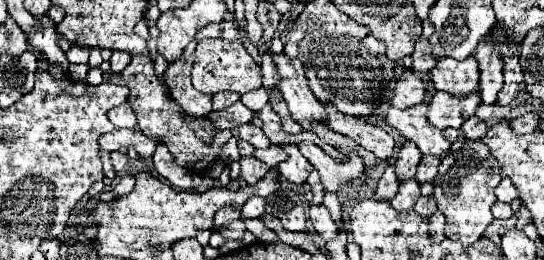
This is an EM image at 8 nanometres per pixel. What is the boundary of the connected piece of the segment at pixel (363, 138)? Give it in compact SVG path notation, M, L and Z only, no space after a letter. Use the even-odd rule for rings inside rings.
M324 104L324 108L326 108L326 124L332 130L352 138L362 148L374 152L380 160L386 160L394 154L394 138L384 128L374 126L374 124L366 122L364 118L344 116L330 104Z

